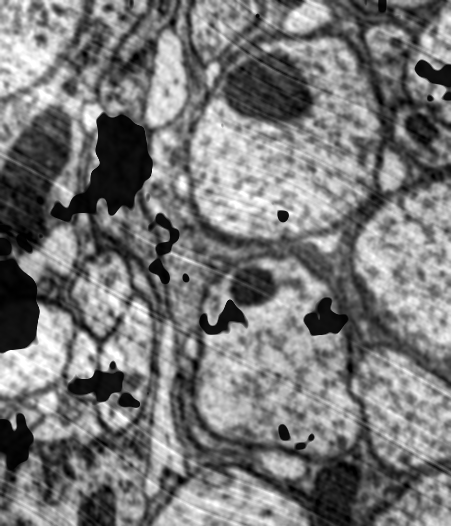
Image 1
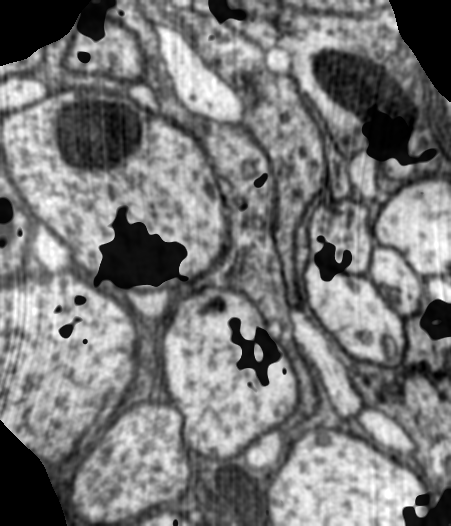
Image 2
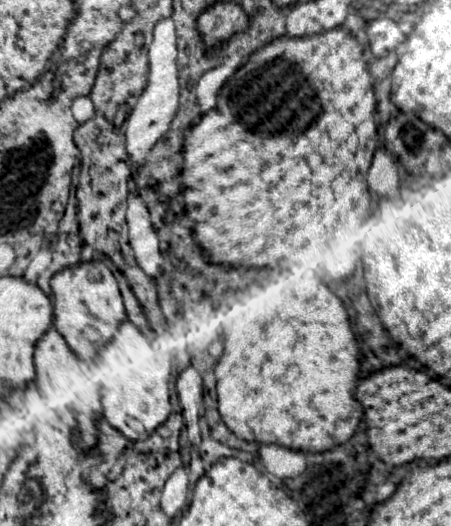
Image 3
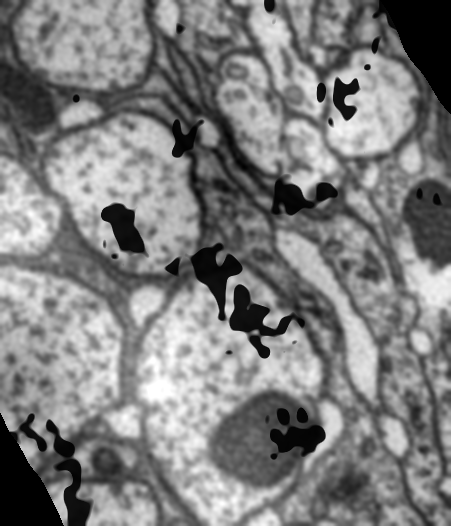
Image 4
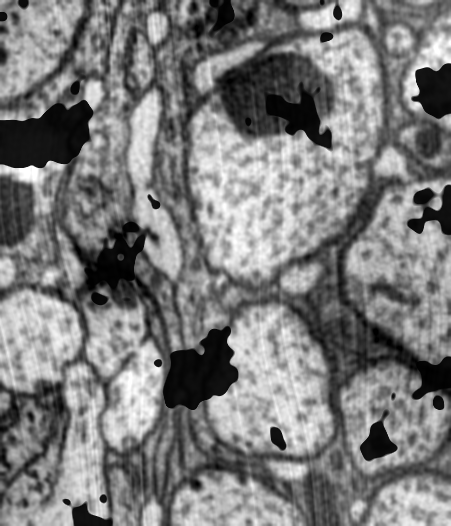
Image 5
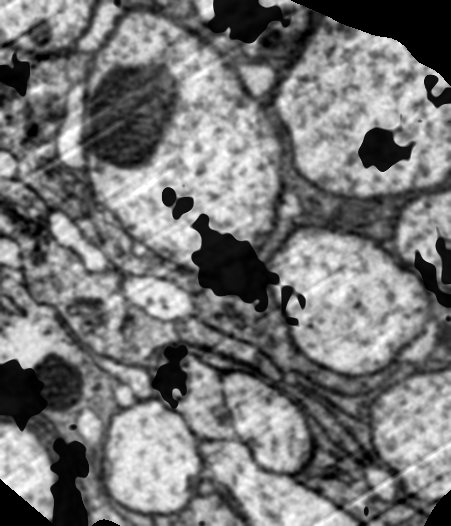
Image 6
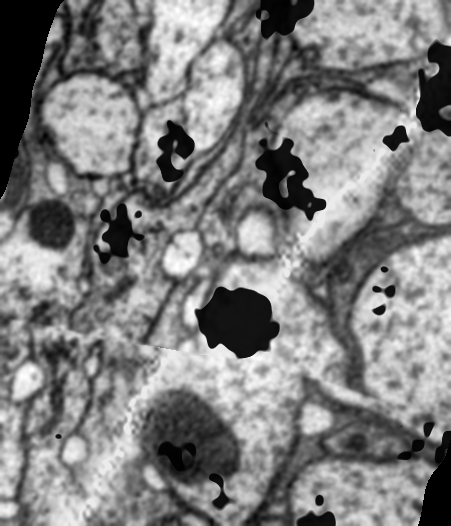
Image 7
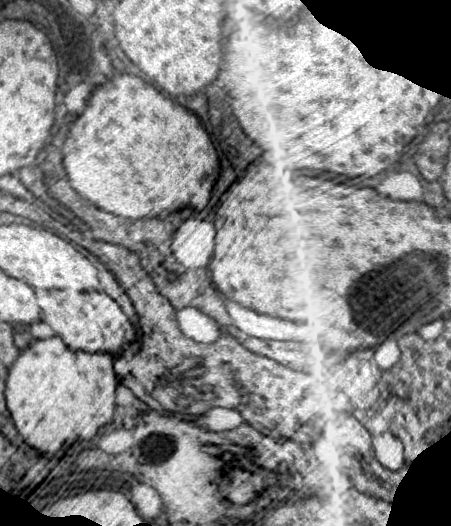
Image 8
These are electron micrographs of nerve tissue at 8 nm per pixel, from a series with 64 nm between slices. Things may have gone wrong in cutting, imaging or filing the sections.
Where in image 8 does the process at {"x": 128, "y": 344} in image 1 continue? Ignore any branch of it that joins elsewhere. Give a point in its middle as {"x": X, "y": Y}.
{"x": 40, "y": 259}

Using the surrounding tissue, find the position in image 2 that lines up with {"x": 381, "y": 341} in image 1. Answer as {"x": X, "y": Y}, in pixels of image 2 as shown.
{"x": 132, "y": 402}

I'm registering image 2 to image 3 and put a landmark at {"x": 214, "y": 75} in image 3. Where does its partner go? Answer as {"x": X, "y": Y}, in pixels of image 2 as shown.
{"x": 136, "y": 90}

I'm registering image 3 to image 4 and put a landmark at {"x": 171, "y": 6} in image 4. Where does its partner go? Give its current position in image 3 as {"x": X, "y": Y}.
{"x": 166, "y": 509}

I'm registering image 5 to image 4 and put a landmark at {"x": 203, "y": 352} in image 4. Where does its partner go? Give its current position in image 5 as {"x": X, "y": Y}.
{"x": 284, "y": 194}

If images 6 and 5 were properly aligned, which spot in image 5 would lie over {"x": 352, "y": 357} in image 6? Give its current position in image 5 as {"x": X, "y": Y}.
{"x": 231, "y": 428}

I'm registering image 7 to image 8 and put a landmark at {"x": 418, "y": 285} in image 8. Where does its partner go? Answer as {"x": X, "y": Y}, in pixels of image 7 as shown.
{"x": 200, "y": 453}

